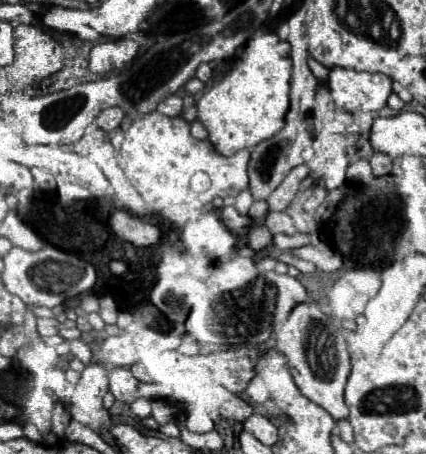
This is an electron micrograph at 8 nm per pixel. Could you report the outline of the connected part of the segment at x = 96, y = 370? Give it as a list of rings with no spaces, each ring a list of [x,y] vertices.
[[[89,363],[81,371],[81,379],[75,387],[75,395],[71,399],[73,405],[83,409],[101,409],[103,395],[107,393],[107,371],[99,363]]]

